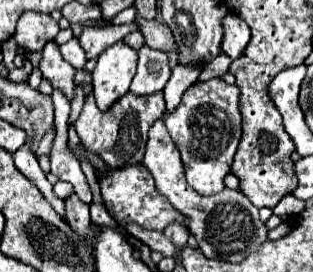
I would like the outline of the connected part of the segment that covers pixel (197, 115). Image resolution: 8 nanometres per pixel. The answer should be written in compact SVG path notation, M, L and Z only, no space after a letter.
M221 77L191 85L175 111L167 113L165 127L181 151L185 167L185 179L193 191L201 195L221 193L225 189L225 175L231 171L233 155L241 139L241 113L239 113L239 89L227 85Z

